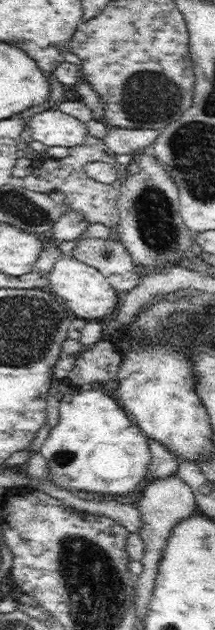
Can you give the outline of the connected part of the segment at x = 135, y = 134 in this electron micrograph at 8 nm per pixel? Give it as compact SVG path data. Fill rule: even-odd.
M108 126L103 140L114 155L126 153L136 156L140 150L153 145L158 134L159 131L155 129L120 129Z

